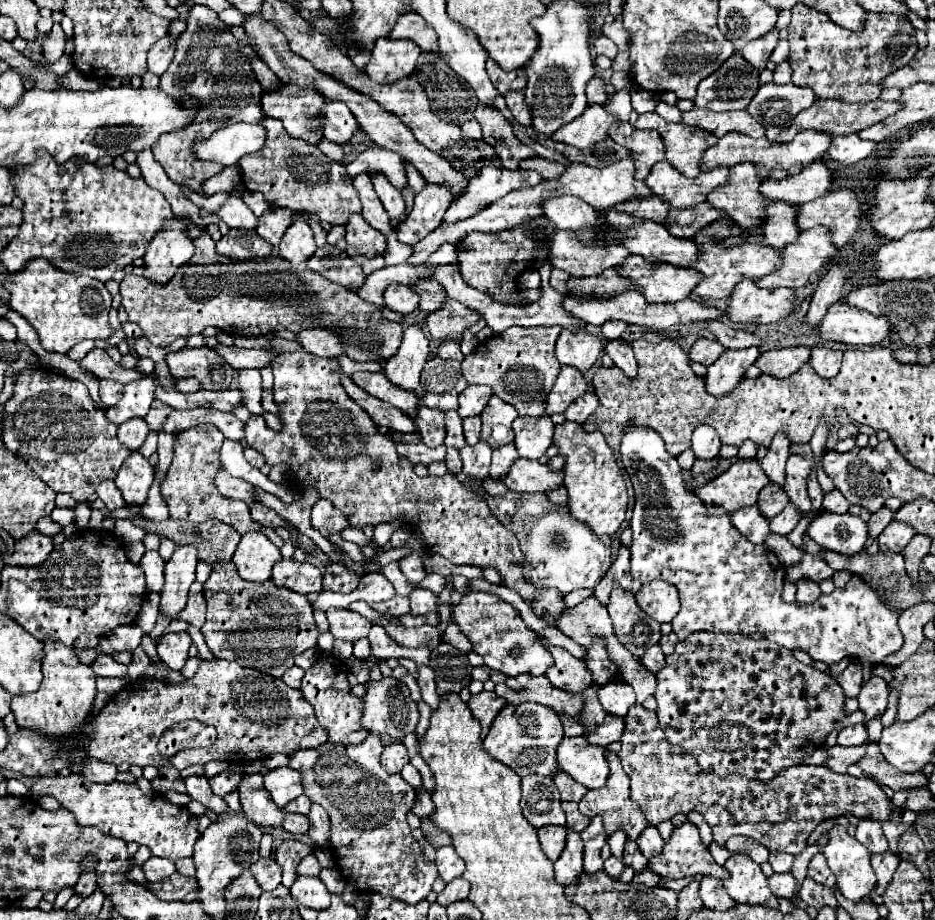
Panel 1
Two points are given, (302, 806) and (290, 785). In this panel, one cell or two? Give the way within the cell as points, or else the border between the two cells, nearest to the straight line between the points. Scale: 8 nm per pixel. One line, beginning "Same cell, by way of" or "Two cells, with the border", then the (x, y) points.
Two cells, with the border (285, 808), (291, 801), (293, 801), (293, 799), (297, 799), (297, 797), (300, 797), (304, 794)

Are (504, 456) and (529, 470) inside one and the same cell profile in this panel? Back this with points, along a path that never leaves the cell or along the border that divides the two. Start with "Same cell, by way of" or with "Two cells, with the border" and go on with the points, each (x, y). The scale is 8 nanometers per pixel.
Two cells, with the border (501, 480), (504, 476), (508, 475), (508, 472), (511, 470), (512, 464), (515, 463), (515, 461), (519, 458)

